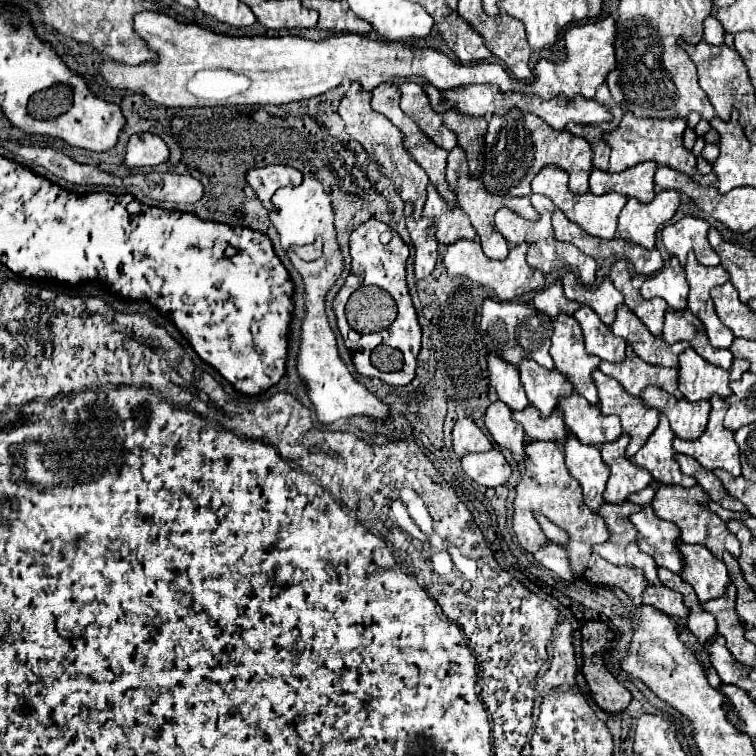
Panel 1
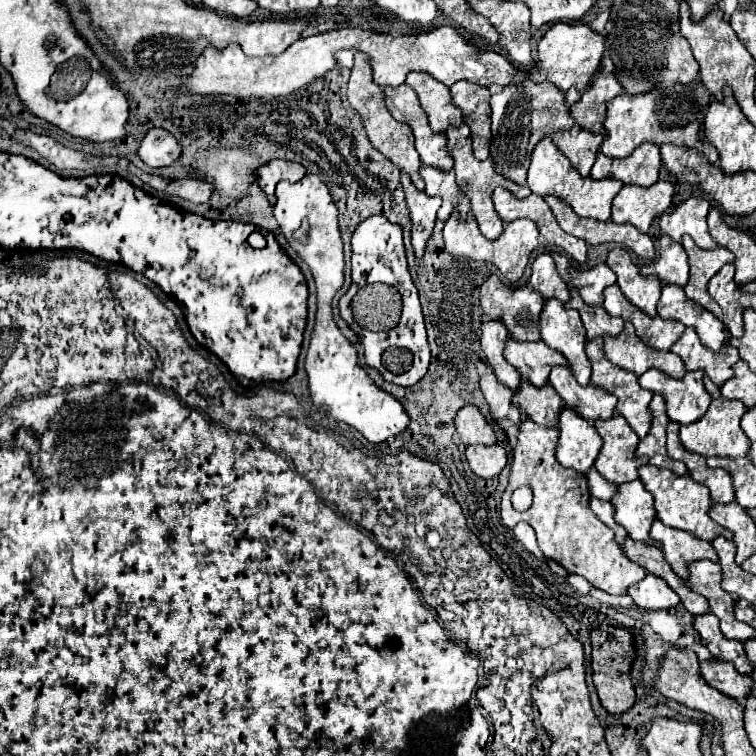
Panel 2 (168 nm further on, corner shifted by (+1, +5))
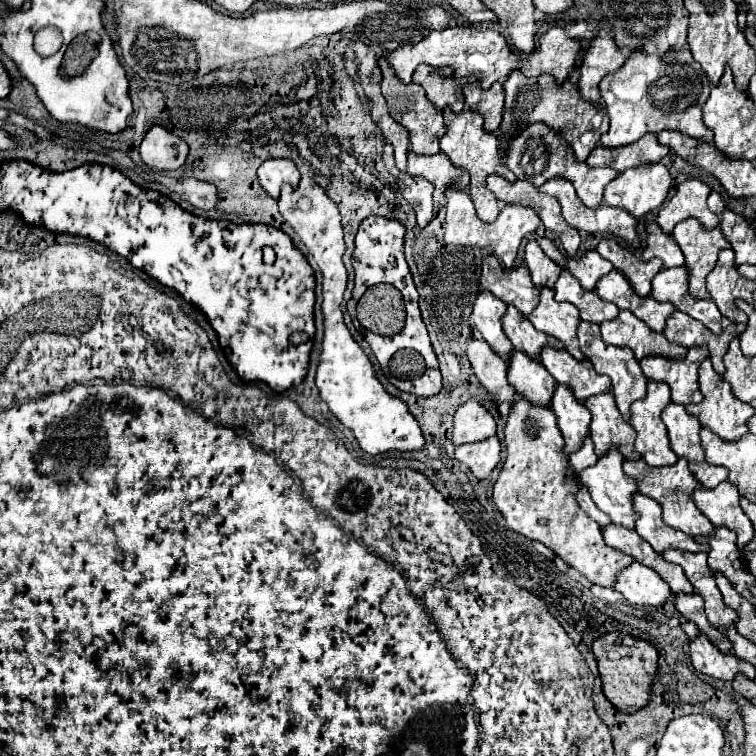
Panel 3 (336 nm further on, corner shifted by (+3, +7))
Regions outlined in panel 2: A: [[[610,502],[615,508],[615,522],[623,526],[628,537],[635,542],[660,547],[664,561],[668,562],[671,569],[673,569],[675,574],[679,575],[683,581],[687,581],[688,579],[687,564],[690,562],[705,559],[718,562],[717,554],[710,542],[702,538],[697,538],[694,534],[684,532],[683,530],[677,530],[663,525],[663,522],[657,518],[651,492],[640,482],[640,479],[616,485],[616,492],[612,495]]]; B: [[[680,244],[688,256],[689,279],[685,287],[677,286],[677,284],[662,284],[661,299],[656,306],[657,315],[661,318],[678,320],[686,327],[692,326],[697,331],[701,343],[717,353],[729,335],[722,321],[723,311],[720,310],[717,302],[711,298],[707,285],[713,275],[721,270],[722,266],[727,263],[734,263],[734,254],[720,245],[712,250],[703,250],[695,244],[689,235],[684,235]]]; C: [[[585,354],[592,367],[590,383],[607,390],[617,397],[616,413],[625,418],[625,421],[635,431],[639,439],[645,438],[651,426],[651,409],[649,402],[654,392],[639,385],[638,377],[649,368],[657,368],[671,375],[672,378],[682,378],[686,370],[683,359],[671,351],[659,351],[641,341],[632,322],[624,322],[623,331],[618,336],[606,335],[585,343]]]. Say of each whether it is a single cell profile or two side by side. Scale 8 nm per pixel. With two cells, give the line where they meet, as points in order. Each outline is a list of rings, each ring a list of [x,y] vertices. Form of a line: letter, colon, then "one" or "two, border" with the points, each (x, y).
A: two, border (656, 516), (651, 522), (648, 535), (657, 541), (660, 546)
B: two, border (684, 287), (684, 293), (690, 299), (710, 310), (721, 319)
C: two, border (603, 337), (604, 355), (610, 361), (627, 369), (637, 377)

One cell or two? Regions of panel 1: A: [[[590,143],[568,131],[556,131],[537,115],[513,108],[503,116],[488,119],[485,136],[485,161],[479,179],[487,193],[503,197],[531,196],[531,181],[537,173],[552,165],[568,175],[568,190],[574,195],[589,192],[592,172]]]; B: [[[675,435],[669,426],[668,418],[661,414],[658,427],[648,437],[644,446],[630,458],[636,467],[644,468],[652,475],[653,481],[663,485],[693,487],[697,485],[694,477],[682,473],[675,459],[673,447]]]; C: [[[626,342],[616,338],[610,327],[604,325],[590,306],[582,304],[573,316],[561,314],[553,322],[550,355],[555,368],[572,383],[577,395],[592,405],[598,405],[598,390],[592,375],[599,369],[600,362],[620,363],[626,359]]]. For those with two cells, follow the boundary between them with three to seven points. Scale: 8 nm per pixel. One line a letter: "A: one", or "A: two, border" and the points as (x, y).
A: one
B: one
C: two, border (573, 315), (582, 333), (584, 349), (601, 360)

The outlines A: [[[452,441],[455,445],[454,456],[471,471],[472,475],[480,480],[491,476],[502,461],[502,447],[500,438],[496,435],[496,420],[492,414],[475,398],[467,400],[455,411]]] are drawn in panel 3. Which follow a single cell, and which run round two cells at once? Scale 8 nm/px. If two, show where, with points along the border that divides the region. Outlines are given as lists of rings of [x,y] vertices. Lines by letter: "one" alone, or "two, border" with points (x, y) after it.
A: two, border (495, 435), (480, 441), (462, 443), (456, 447)

